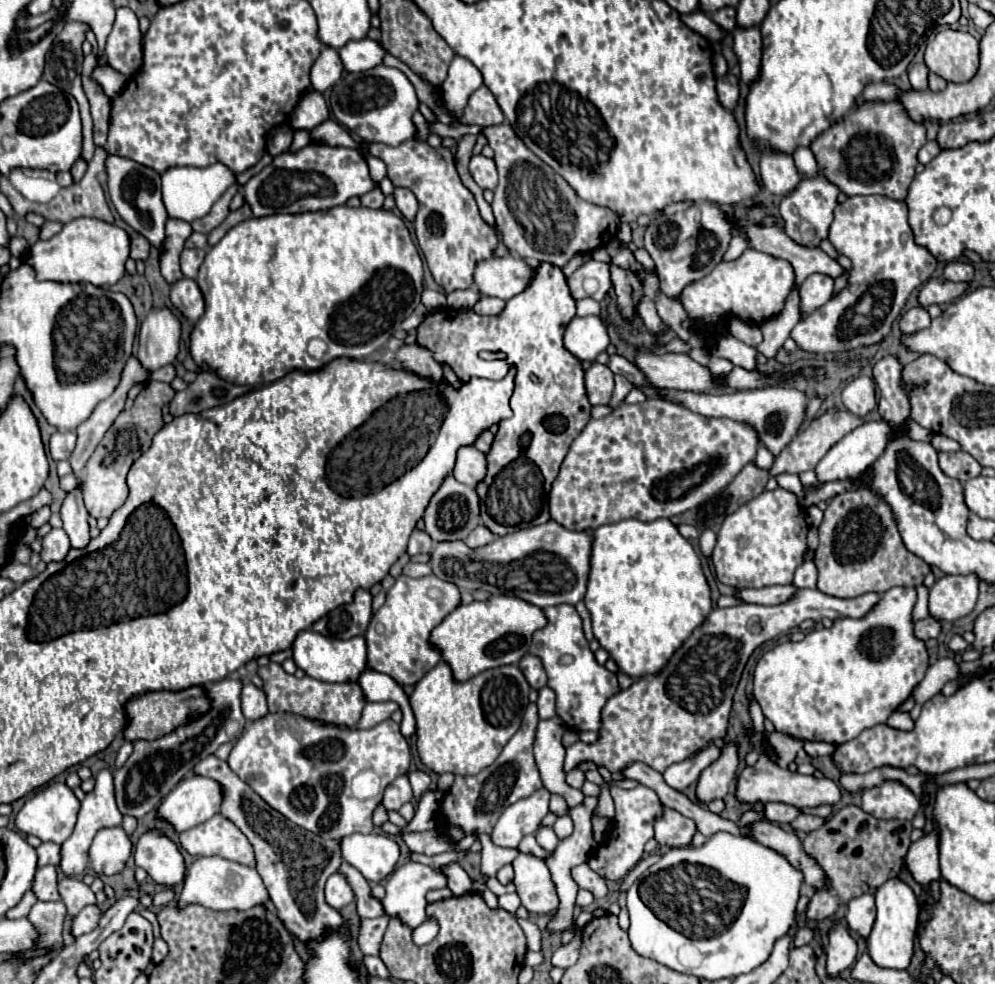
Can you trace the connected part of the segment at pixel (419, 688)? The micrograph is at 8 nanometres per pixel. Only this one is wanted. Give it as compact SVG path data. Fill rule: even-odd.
M440 661L432 671L428 671L414 687L410 695L410 705L416 717L416 747L420 761L434 773L454 773L454 775L476 775L488 765L496 761L508 739L520 729L522 715L528 707L526 679L522 679L522 671L518 665L502 665L496 669L488 669L464 683L454 681L450 667Z

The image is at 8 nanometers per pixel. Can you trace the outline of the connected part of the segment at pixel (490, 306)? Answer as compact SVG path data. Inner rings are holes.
M482 295L472 309L474 309L478 315L498 315L498 311L502 311L504 305L506 305L506 303L504 303L502 299L498 299L498 297L484 297L484 295Z

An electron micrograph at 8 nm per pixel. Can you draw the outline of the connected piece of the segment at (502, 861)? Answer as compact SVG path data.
M478 835L482 841L482 873L486 877L494 877L496 871L506 865L512 863L520 851L518 849L508 849L508 847L496 847L492 843L492 839L488 835Z

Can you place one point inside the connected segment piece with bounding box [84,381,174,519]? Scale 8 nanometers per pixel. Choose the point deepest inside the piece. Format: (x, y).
(105, 490)

